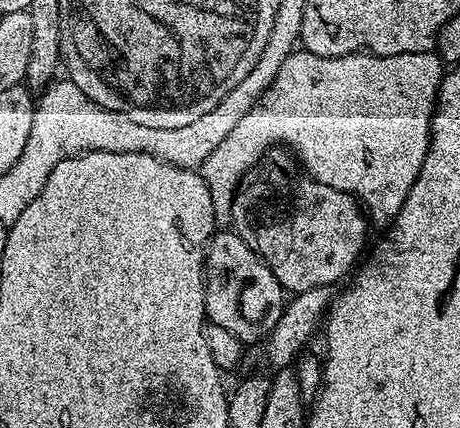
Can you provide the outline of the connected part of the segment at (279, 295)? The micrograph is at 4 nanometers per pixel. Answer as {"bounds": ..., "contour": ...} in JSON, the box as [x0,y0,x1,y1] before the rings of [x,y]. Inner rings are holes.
{"bounds":[203,232,283,344],"contour":[[[234,232],[211,235],[205,255],[203,291],[210,325],[233,332],[233,336],[240,338],[244,344],[266,339],[283,315],[283,286],[259,255],[254,254],[249,244],[245,244],[245,240],[241,240]]]}

